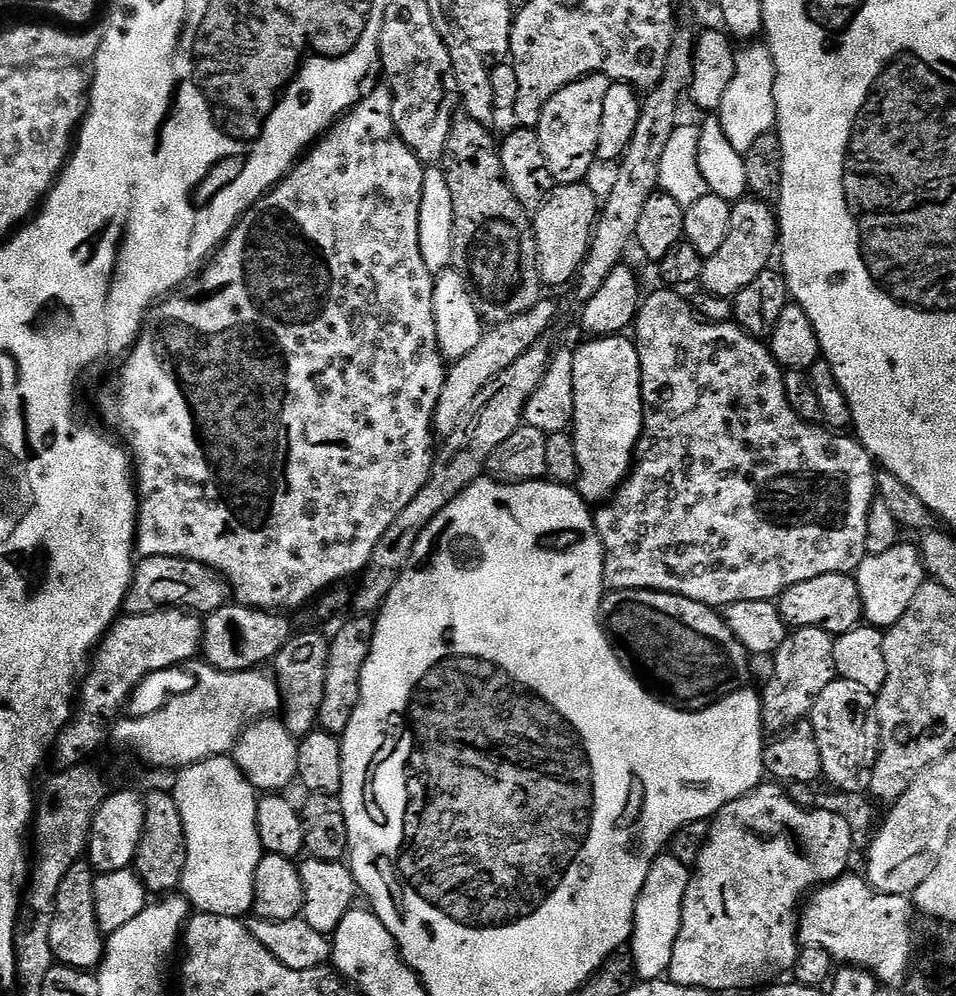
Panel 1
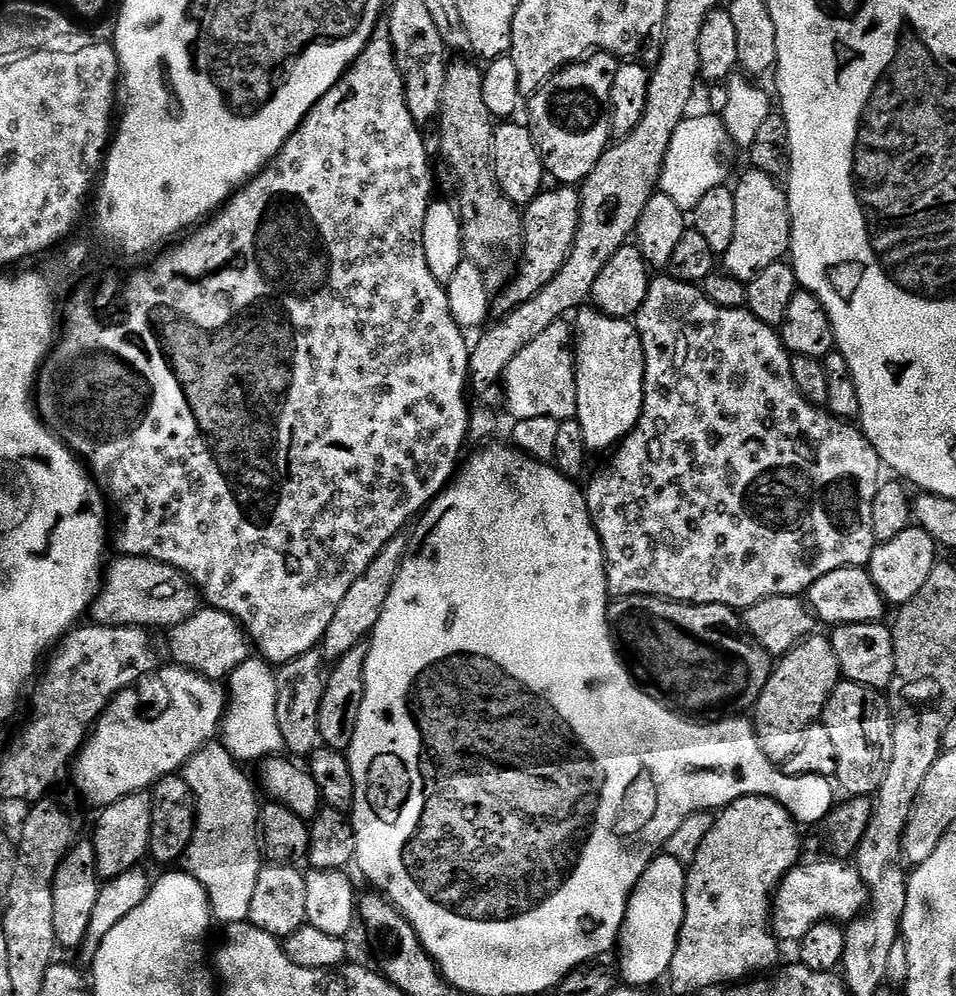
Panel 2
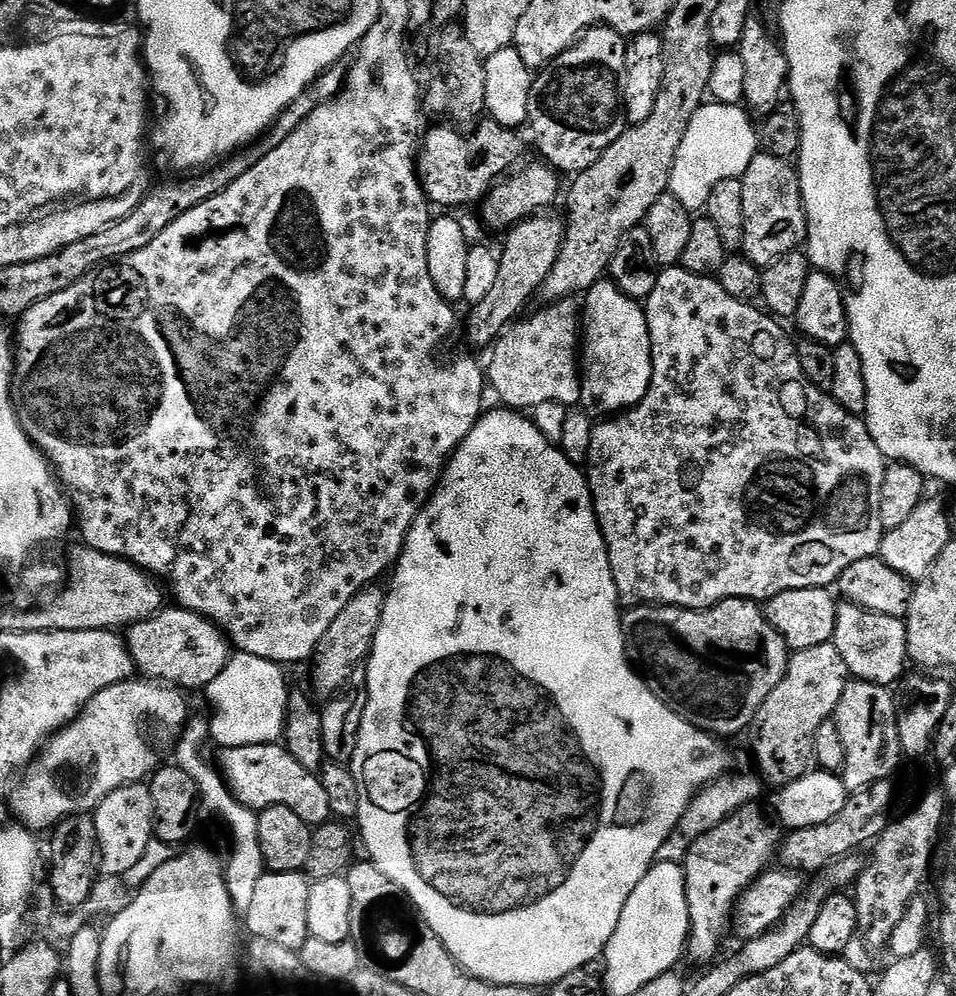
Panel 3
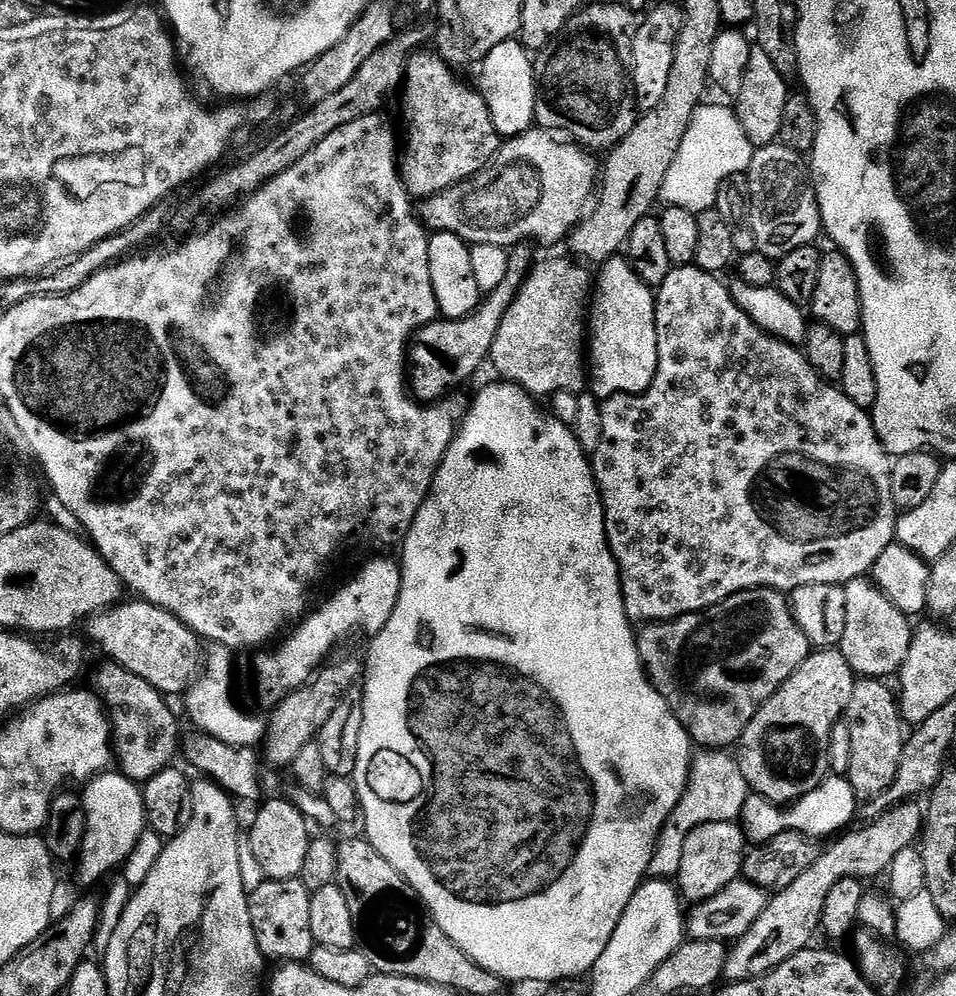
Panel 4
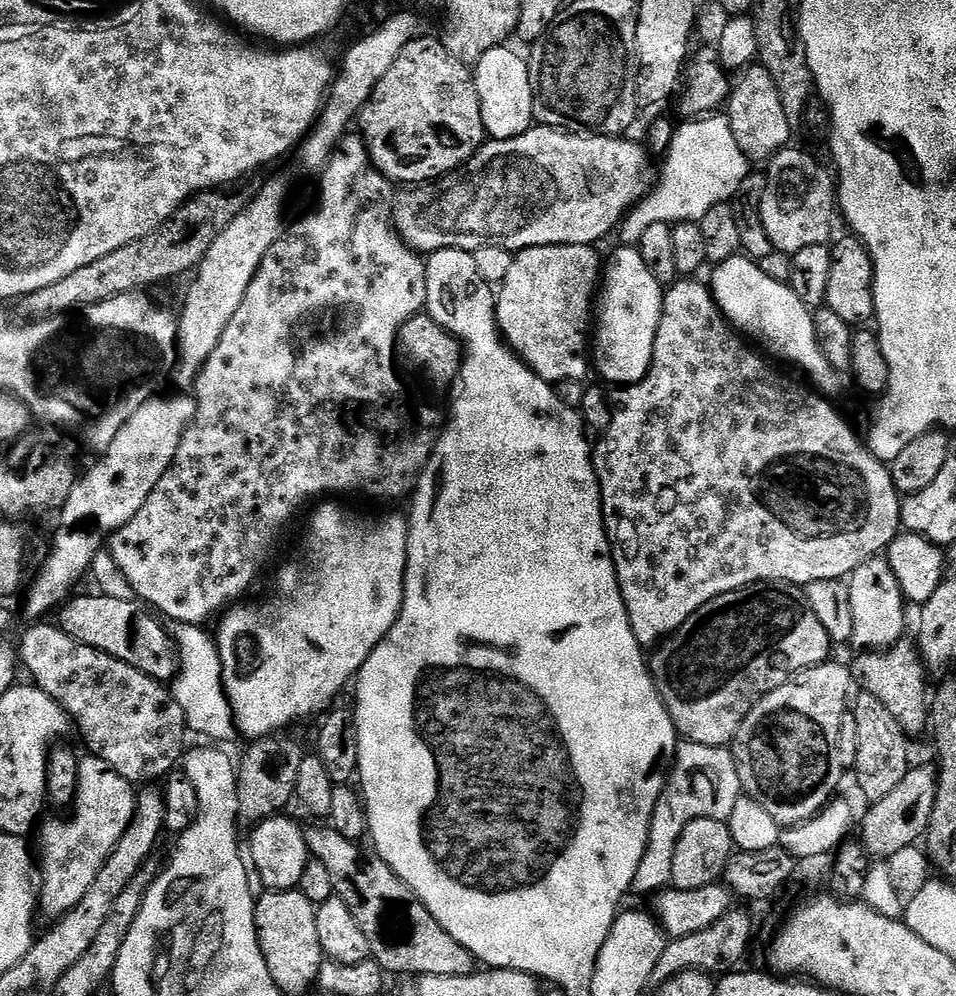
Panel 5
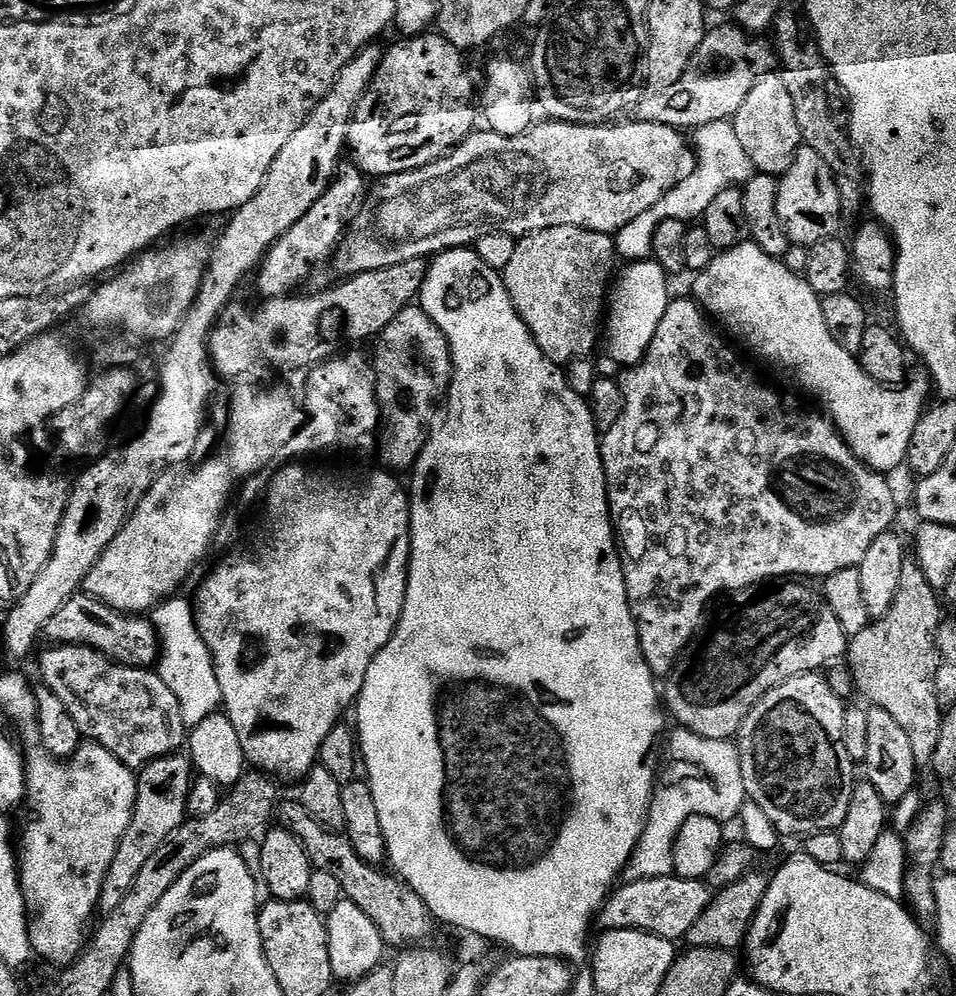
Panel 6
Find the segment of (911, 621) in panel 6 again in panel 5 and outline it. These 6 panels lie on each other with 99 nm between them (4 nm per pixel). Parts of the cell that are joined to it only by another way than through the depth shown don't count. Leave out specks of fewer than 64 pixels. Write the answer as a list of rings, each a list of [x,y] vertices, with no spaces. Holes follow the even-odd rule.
[[[901,638],[887,650],[864,650],[859,655],[860,657],[850,664],[853,681],[863,691],[878,698],[878,702],[882,702],[882,706],[886,706],[886,710],[894,714],[898,726],[902,726],[902,730],[909,737],[915,738],[923,728],[925,731],[929,727],[929,673],[924,661],[920,659],[919,647],[913,641],[911,644],[908,638]]]

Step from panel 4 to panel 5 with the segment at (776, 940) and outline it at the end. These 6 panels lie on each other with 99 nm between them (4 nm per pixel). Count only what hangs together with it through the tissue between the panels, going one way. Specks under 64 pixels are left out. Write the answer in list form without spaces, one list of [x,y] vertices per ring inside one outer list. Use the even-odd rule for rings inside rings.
[[[931,763],[924,764],[921,768],[909,767],[906,778],[886,794],[886,798],[869,803],[868,813],[864,821],[859,821],[859,843],[869,857],[880,862],[887,862],[898,852],[912,845],[919,845],[924,839],[924,833],[928,830],[930,814],[934,810],[934,794],[938,792],[936,781],[937,769]]]

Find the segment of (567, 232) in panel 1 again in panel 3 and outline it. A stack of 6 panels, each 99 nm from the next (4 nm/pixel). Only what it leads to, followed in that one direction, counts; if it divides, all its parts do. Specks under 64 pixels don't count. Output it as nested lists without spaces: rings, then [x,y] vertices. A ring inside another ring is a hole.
[[[537,214],[528,216],[520,220],[511,228],[507,229],[508,238],[504,242],[504,253],[499,253],[498,259],[498,279],[494,281],[494,286],[487,292],[486,298],[482,302],[471,305],[472,313],[468,316],[468,340],[476,348],[491,349],[496,341],[508,331],[510,325],[521,315],[520,311],[528,304],[528,299],[532,295],[539,293],[543,289],[546,278],[551,274],[554,262],[558,262],[558,254],[564,245],[564,225],[565,221],[552,214]]]

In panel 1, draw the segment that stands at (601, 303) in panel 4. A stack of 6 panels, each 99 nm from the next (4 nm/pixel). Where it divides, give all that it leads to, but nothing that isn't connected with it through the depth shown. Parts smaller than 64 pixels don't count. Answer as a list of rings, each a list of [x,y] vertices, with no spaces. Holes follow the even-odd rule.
[[[627,335],[598,336],[585,339],[585,344],[573,351],[574,358],[574,431],[571,438],[576,443],[580,478],[578,491],[589,505],[600,506],[619,493],[632,471],[640,435],[644,432],[644,399],[640,355],[635,343]]]

